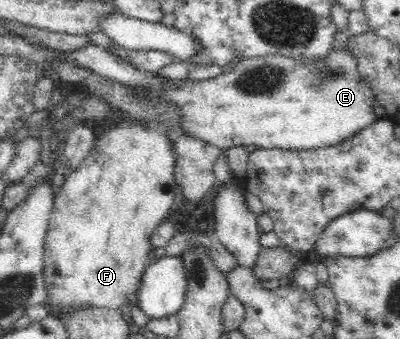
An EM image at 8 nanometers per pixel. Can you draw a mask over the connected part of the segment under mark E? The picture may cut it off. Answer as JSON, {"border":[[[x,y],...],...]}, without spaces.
{"border":[[[343,47],[321,61],[281,55],[242,59],[231,73],[205,80],[196,76],[167,81],[163,88],[119,84],[148,105],[156,101],[176,109],[177,125],[170,136],[195,137],[220,150],[251,144],[265,149],[312,150],[337,145],[378,120],[372,107],[376,98],[356,68],[353,55]]]}

